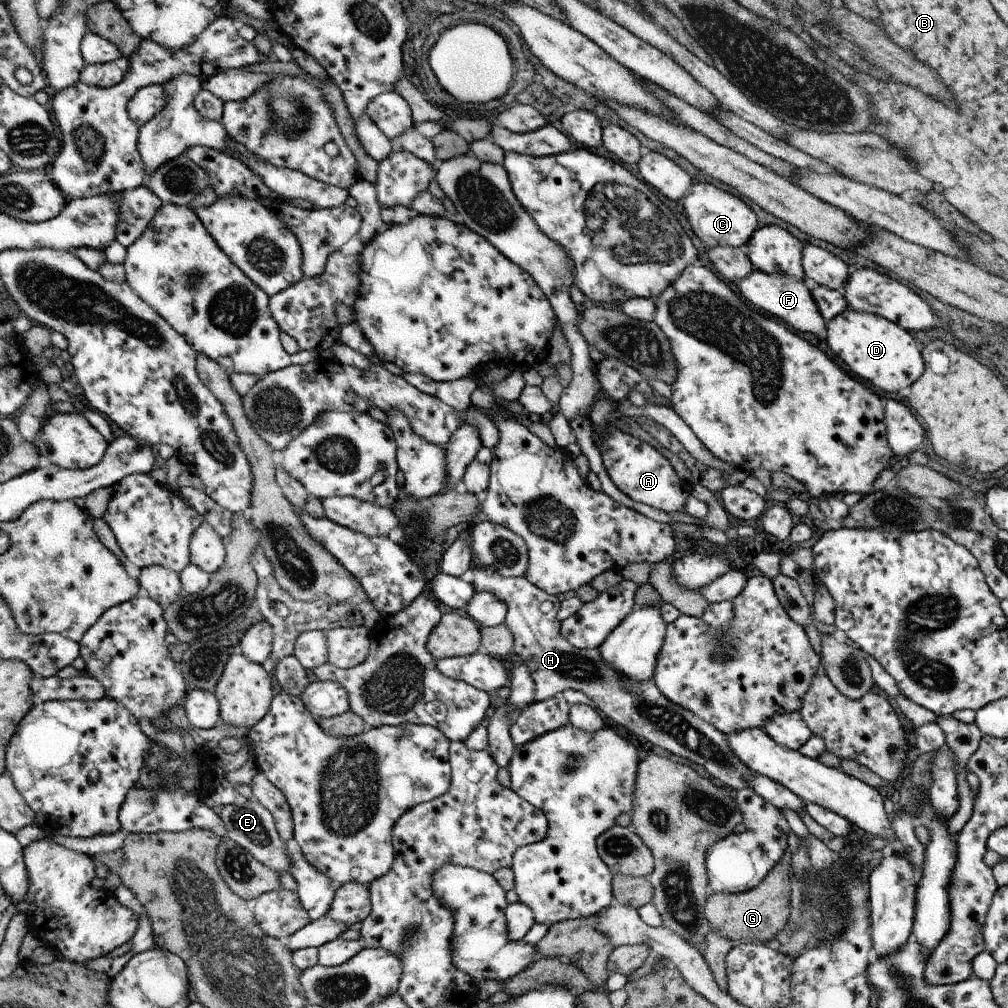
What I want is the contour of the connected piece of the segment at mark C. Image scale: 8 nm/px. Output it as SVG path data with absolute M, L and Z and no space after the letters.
M694 181L690 192L680 202L684 204L684 212L692 230L708 248L715 246L745 248L758 226L756 214L742 198L714 184Z

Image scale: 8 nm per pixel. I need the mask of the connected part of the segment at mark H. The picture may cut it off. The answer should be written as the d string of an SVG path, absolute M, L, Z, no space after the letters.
M471 566L474 574L472 586L474 590L482 592L492 592L496 598L500 598L506 606L506 618L504 624L508 626L508 630L512 632L514 639L514 656L518 656L530 670L530 676L535 682L535 695L540 699L546 700L556 696L556 694L568 689L584 692L590 700L592 700L594 707L600 708L600 712L604 712L608 718L612 718L614 722L618 722L620 726L628 728L629 734L636 734L646 738L649 742L661 748L665 748L671 754L674 754L680 759L690 760L703 766L711 776L719 779L730 791L737 791L741 788L750 788L746 782L750 778L754 778L755 773L748 768L742 760L736 756L728 748L728 740L720 730L716 730L712 724L708 724L706 720L698 718L692 712L676 706L670 702L668 698L660 692L654 680L648 682L638 682L632 680L628 676L624 676L622 672L616 672L612 665L600 656L600 650L595 649L578 649L572 646L565 640L564 636L560 634L561 622L556 618L558 610L560 610L559 597L550 596L544 590L540 590L536 585L532 584L528 578L516 576L500 576L494 568L482 568L482 566Z

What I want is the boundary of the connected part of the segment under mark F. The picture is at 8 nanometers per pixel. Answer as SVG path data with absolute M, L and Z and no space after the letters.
M753 270L744 280L737 283L738 293L742 294L752 306L762 310L762 314L768 314L772 318L792 326L798 332L813 332L819 334L827 329L827 322L821 316L816 306L809 284L805 280L796 280L792 276L780 276L779 273L768 274Z

